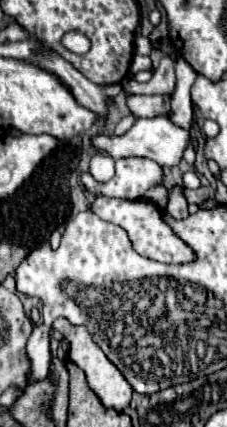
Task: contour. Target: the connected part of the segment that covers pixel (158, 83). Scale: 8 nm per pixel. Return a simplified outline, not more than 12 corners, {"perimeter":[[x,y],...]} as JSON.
{"perimeter":[[164,56],[150,82],[128,80],[130,94],[172,96],[176,84],[174,62]]}

